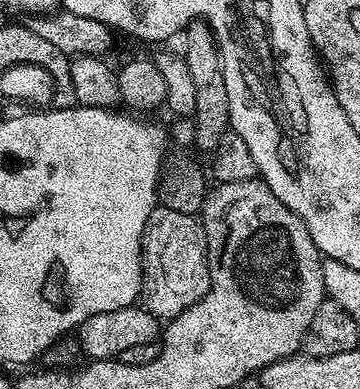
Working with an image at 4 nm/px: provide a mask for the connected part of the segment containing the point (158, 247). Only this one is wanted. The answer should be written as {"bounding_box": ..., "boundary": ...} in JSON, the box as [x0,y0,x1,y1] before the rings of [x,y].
{"bounding_box":[141,207,210,319],"boundary":[[[155,207],[142,232],[141,304],[159,319],[178,317],[210,290],[206,232],[193,213]]]}

